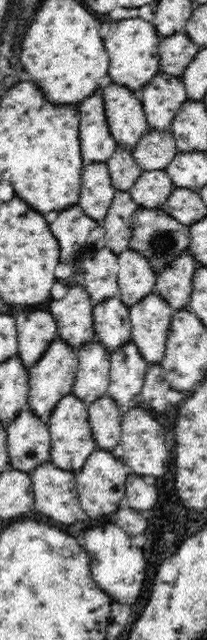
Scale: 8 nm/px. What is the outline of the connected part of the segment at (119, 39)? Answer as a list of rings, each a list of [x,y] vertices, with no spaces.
[[[139,16],[112,20],[110,29],[104,37],[104,47],[109,55],[109,77],[114,83],[127,86],[136,92],[149,79],[160,71],[159,44],[161,36],[157,33],[157,27],[145,18]]]

